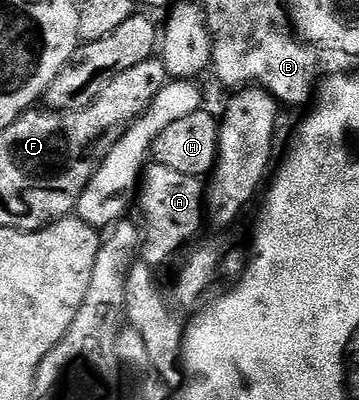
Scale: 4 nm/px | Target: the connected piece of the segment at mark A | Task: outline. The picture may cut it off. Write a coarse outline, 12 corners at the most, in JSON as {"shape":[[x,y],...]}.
{"shape":[[146,165],[140,261],[160,268],[207,222],[206,183]]}

